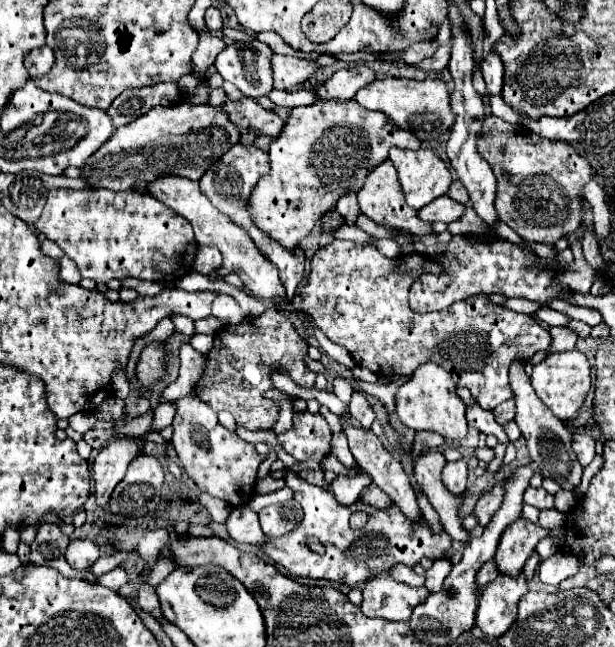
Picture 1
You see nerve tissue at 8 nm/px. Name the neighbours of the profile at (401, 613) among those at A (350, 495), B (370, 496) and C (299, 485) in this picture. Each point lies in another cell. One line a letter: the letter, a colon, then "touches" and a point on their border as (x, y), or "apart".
A: apart
B: apart
C: touches (375, 577)

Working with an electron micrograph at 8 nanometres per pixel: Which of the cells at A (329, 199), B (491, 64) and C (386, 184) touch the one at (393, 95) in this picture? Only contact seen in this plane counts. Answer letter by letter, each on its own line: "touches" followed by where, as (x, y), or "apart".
A: touches (389, 118)
B: apart
C: apart

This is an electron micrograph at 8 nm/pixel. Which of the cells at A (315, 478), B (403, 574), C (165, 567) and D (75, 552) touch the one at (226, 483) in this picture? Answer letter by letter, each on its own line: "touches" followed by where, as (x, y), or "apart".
A: apart
B: apart
C: apart
D: apart

